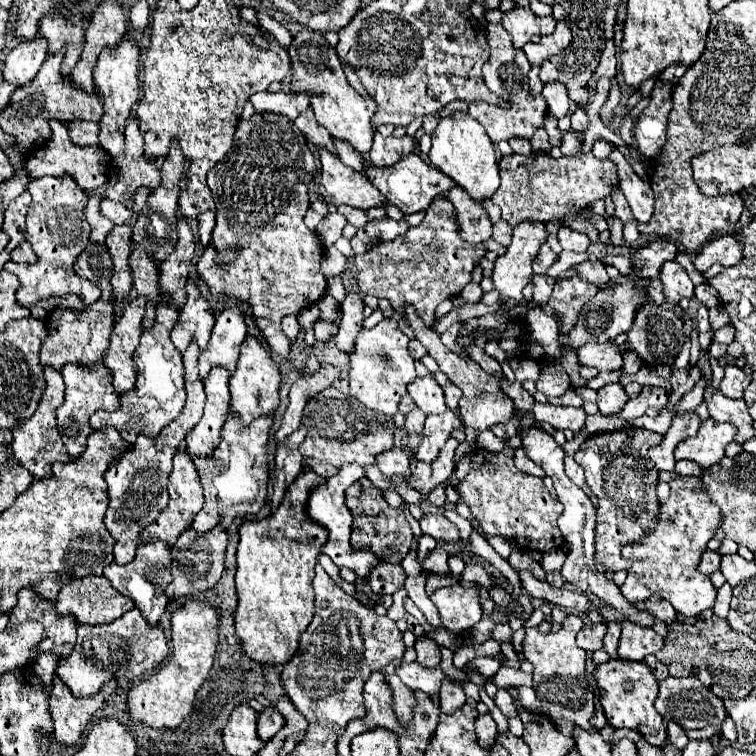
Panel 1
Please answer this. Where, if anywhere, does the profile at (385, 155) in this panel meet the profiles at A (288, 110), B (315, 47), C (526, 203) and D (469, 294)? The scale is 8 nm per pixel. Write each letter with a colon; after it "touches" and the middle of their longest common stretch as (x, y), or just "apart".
A: apart
B: touches (371, 143)
C: apart
D: apart

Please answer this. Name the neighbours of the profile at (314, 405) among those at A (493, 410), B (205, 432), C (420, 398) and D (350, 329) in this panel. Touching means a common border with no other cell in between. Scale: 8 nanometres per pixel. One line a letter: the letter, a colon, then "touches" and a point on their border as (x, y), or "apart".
A: apart
B: apart
C: apart
D: apart

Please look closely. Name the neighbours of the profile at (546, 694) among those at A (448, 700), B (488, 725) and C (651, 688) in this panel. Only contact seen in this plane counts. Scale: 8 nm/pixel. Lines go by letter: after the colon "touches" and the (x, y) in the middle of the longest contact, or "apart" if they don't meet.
A: apart
B: apart
C: touches (594, 681)

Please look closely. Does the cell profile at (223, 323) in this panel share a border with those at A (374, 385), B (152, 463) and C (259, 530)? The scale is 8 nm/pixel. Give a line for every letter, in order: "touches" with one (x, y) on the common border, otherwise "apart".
A: apart
B: touches (197, 368)
C: apart

